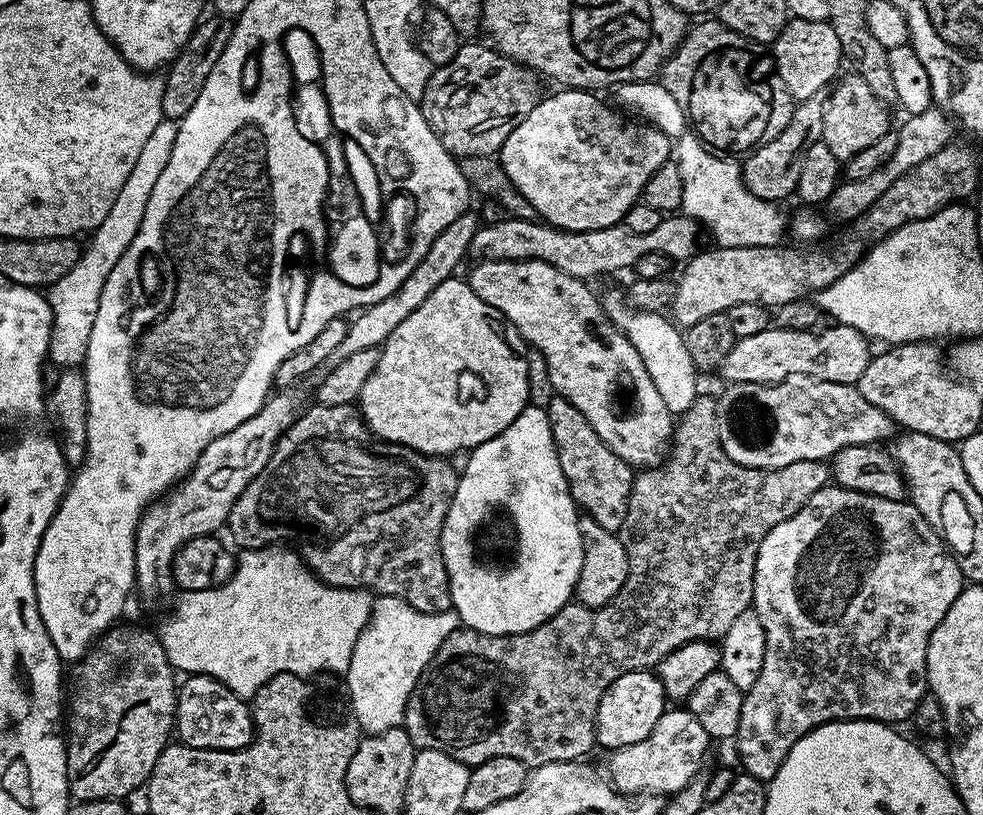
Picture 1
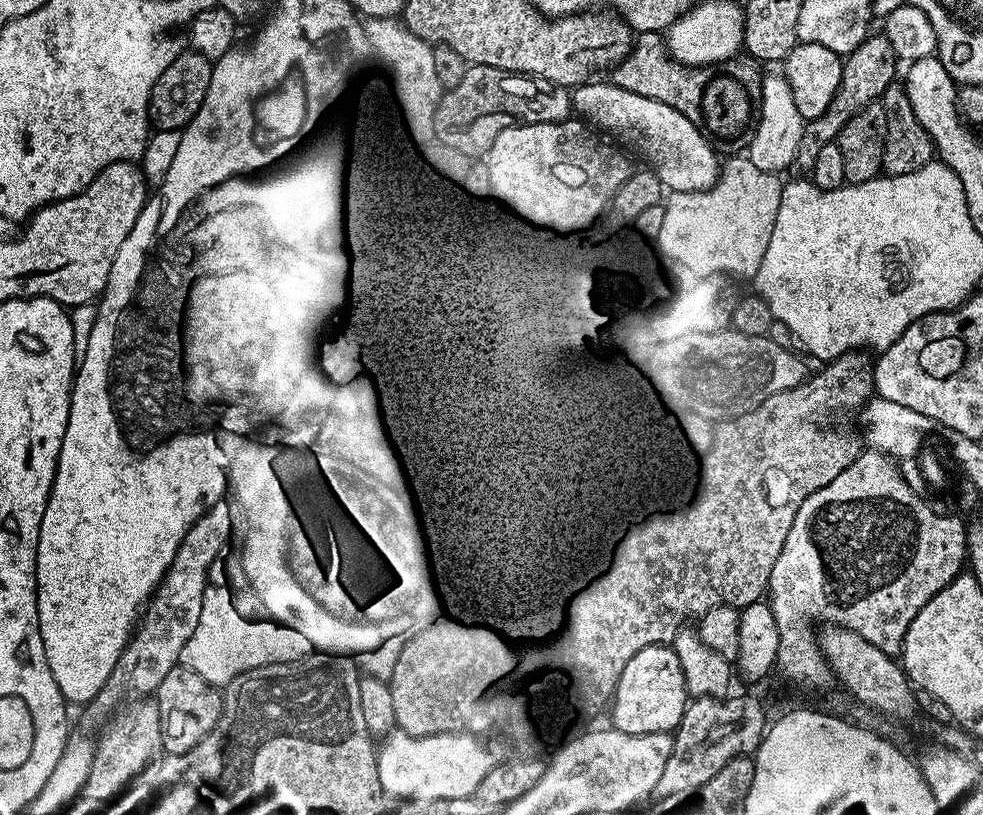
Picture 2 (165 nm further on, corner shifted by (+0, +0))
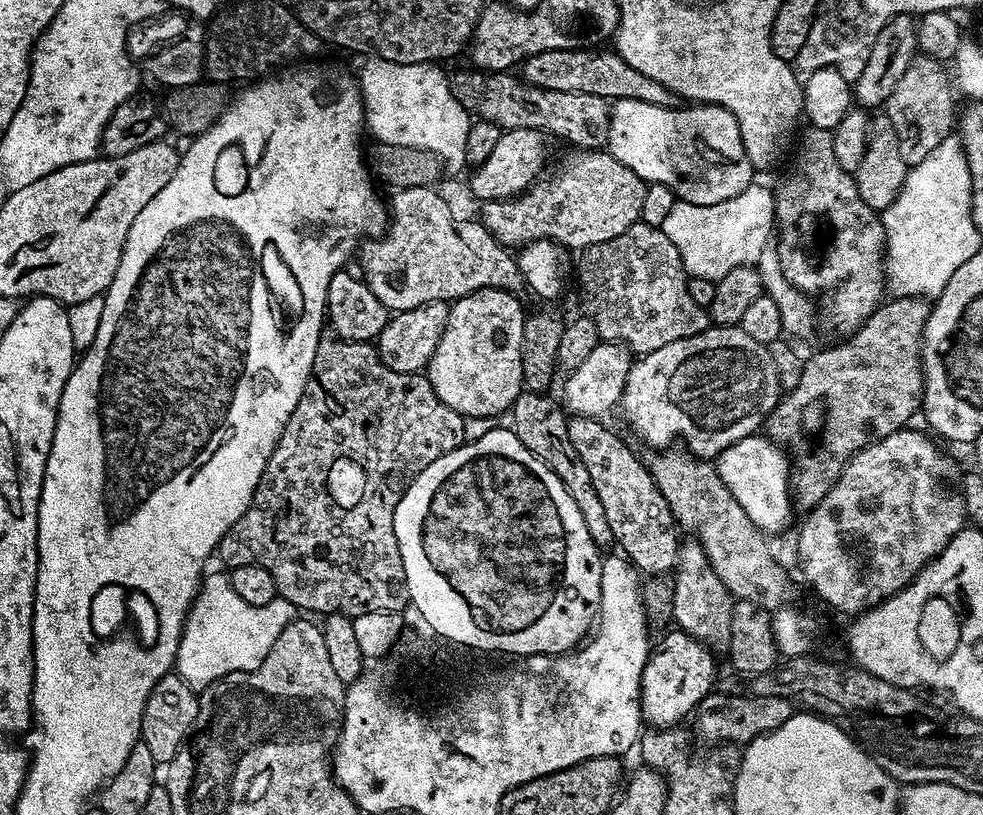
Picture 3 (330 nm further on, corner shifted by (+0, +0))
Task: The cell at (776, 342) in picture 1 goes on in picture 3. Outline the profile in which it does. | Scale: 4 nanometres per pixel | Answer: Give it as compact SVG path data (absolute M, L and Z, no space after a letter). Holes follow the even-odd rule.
M710 326L705 332L670 342L670 346L662 346L662 350L643 353L626 378L622 409L633 430L650 447L656 448L652 450L667 449L671 440L681 436L688 443L686 448L691 455L715 458L734 442L759 433L781 396L778 370L774 370L774 358L770 358L766 344L754 342L739 326Z

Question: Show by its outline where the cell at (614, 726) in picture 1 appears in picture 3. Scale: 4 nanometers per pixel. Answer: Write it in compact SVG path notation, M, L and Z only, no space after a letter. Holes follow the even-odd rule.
M671 630L664 636L660 645L653 647L648 653L648 661L642 670L640 683L640 714L645 725L653 729L671 728L691 717L700 703L713 691L712 683L716 680L716 660L711 648L698 642L690 634L679 630Z

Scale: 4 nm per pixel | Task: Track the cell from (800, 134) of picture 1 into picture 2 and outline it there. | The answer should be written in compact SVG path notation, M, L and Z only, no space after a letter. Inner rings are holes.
M883 34L869 35L868 39L860 43L859 48L848 53L844 60L842 82L840 89L836 92L836 97L822 114L818 114L818 118L805 123L795 163L797 169L801 168L804 171L801 173L811 173L814 158L818 158L822 146L837 143L842 126L846 126L846 122L850 122L850 118L854 118L854 114L858 114L866 106L877 103L887 93L888 87L897 79L896 66L898 66L898 59L894 48L890 46L890 42Z

